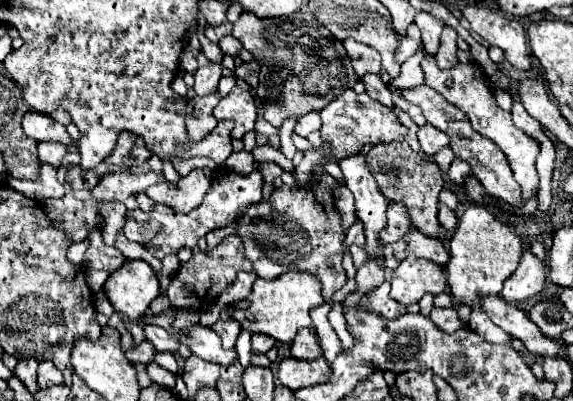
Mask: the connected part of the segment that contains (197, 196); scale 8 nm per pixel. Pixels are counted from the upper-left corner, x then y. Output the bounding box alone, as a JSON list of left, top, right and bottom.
[146,169,212,213]

